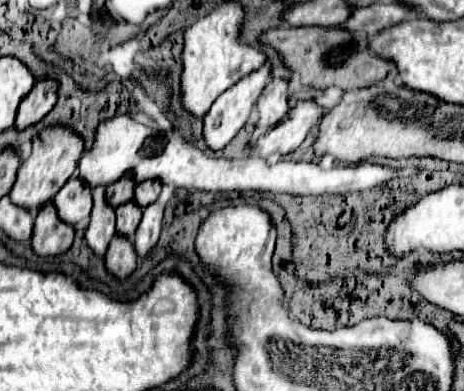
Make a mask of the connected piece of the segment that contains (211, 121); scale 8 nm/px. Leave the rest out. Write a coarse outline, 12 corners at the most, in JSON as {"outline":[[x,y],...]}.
{"outline":[[272,63],[226,89],[204,117],[204,139],[222,149],[246,123]]}

